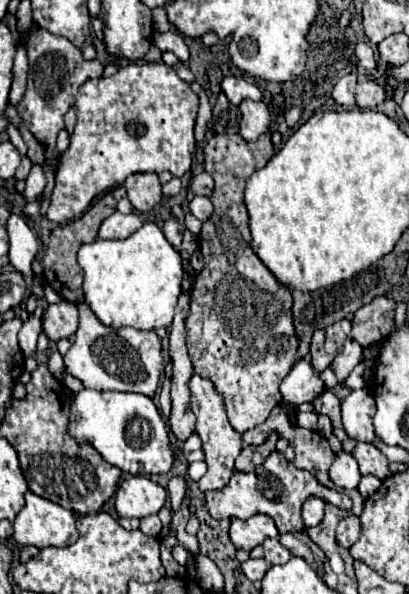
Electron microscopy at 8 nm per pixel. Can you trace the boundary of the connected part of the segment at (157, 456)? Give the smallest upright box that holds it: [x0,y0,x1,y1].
[68,387,172,475]

